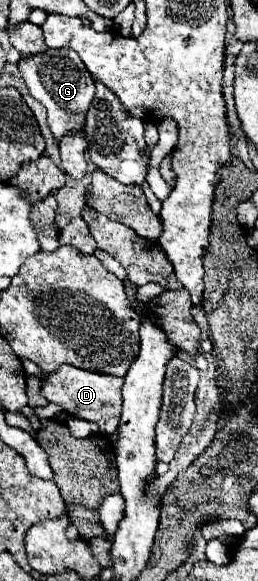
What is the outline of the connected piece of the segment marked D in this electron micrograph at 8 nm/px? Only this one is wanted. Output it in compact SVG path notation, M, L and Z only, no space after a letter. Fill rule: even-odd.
M23 360L23 368L27 374L37 374L39 378L43 378L41 394L47 398L47 402L61 406L67 414L71 414L75 418L95 422L103 434L109 434L119 426L123 378L87 372L87 370L75 368L71 364L63 364L53 374L43 374L43 370L39 366L35 366L35 362L31 362L31 360Z

